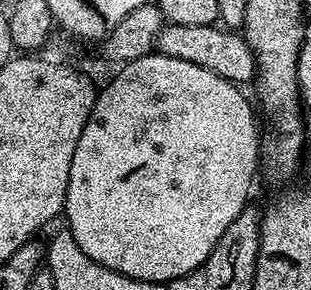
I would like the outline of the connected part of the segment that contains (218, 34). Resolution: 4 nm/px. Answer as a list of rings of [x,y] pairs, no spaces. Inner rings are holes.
[[[165,24],[157,37],[156,53],[175,56],[179,60],[187,60],[191,64],[199,64],[199,68],[207,68],[207,72],[215,72],[215,76],[223,76],[223,80],[238,84],[252,83],[257,73],[257,61],[244,37],[236,29],[222,28],[214,24]]]

